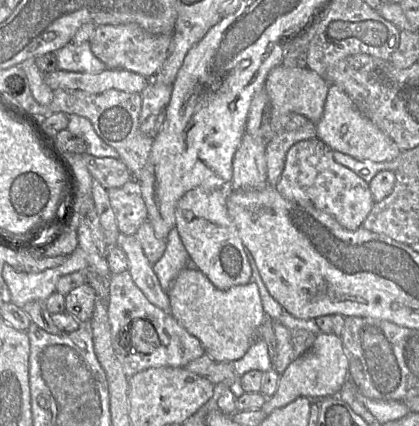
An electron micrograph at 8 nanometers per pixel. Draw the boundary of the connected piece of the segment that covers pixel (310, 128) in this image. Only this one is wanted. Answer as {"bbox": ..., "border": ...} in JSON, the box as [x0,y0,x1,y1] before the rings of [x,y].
{"bbox":[266,121,316,186],"border":[[[309,121],[297,130],[282,130],[266,144],[267,184],[275,186],[284,169],[288,150],[297,142],[316,137],[316,124]]]}

